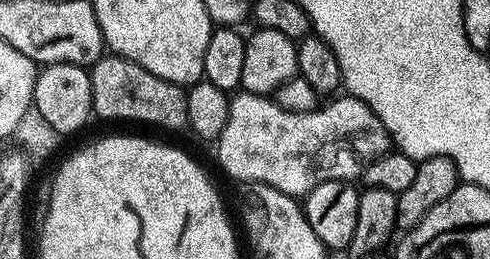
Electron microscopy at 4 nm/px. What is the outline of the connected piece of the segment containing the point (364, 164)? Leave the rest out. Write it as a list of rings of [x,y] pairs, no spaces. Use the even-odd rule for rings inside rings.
[[[240,91],[232,95],[229,118],[217,141],[220,166],[235,180],[273,186],[292,198],[306,197],[307,193],[326,180],[351,182],[362,177],[363,169],[368,168],[378,156],[386,156],[392,151],[393,141],[381,118],[377,118],[377,114],[373,114],[373,110],[365,102],[350,94],[340,95],[335,99],[339,98],[340,100],[335,100],[324,108],[323,105],[316,107],[314,112],[293,114],[281,110],[274,99],[258,92]]]

